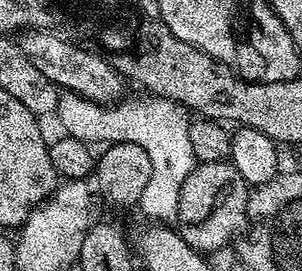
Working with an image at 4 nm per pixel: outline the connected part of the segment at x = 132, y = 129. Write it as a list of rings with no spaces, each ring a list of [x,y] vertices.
[[[64,92],[59,97],[55,109],[55,115],[60,115],[60,124],[67,135],[78,138],[85,142],[93,142],[92,140],[104,140],[103,142],[134,142],[134,146],[142,146],[142,150],[146,150],[146,154],[150,154],[150,166],[152,173],[150,174],[150,182],[146,186],[146,190],[142,190],[142,209],[149,216],[152,222],[172,222],[176,220],[178,214],[178,202],[182,194],[182,182],[186,182],[186,178],[196,167],[198,161],[194,154],[193,148],[190,146],[190,113],[188,109],[183,108],[174,100],[164,100],[160,96],[151,94],[143,97],[145,100],[128,100],[121,99],[119,102],[104,104],[95,104],[93,100],[82,98],[73,92]]]

